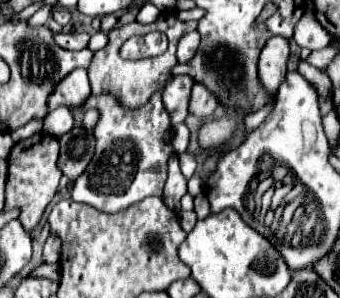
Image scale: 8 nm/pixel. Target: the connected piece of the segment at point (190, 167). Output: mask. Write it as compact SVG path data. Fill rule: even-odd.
M186 151L186 153L178 155L178 159L180 159L180 169L182 169L184 177L186 177L186 179L190 179L190 177L196 173L196 167L198 167L198 163L196 163L194 155Z

